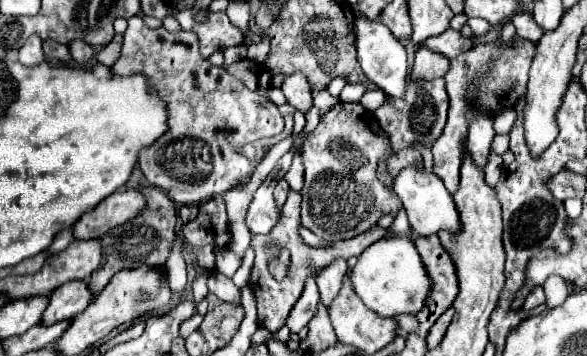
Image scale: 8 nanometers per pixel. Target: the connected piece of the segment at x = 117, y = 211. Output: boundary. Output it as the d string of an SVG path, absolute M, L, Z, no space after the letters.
M118 190L102 200L92 212L86 212L72 226L76 240L94 240L118 224L136 218L144 210L144 196L138 190Z

